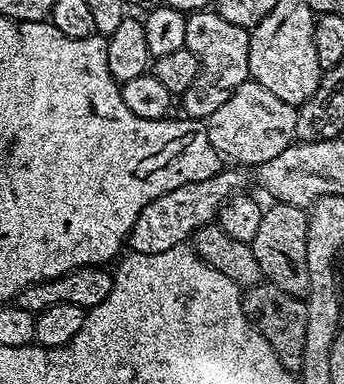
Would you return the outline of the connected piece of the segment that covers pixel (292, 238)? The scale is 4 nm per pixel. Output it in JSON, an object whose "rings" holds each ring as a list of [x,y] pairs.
{"rings":[[[272,202],[263,212],[257,237],[251,239],[253,257],[261,265],[264,280],[290,295],[306,296],[309,285],[309,265],[305,265],[305,237],[308,212],[297,205]]]}

